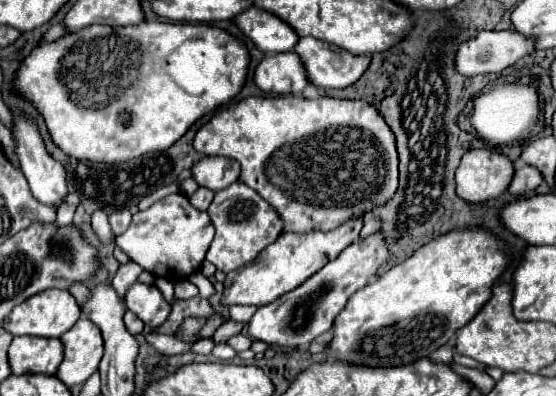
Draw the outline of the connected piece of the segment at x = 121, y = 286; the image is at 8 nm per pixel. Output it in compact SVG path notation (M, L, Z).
M136 263L120 265L116 277L112 279L112 287L116 289L116 293L120 295L122 301L124 301L124 297L126 297L126 291L128 291L136 281L138 281L138 275L140 275L142 271L144 271L144 269L142 269L140 265L136 265Z

